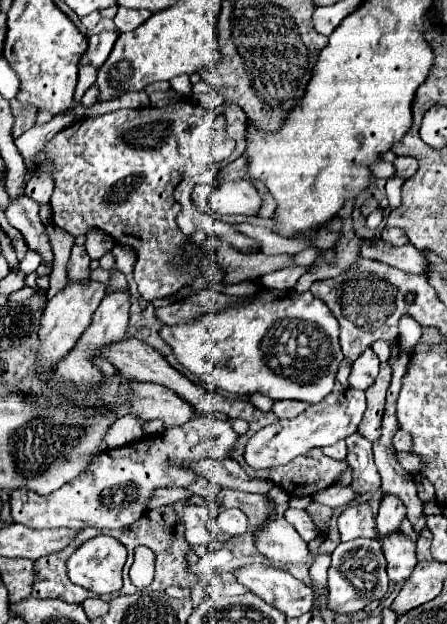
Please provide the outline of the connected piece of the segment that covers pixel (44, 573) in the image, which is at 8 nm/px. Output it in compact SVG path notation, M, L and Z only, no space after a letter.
M86 528L78 534L78 540L70 542L70 546L66 546L62 552L44 556L36 560L36 582L32 588L32 596L34 598L58 598L64 602L74 602L74 604L82 604L86 598L96 598L94 592L80 588L78 584L74 584L66 572L66 562L70 558L72 552L78 550L78 544L84 544L86 540L94 538L102 534L100 528Z

